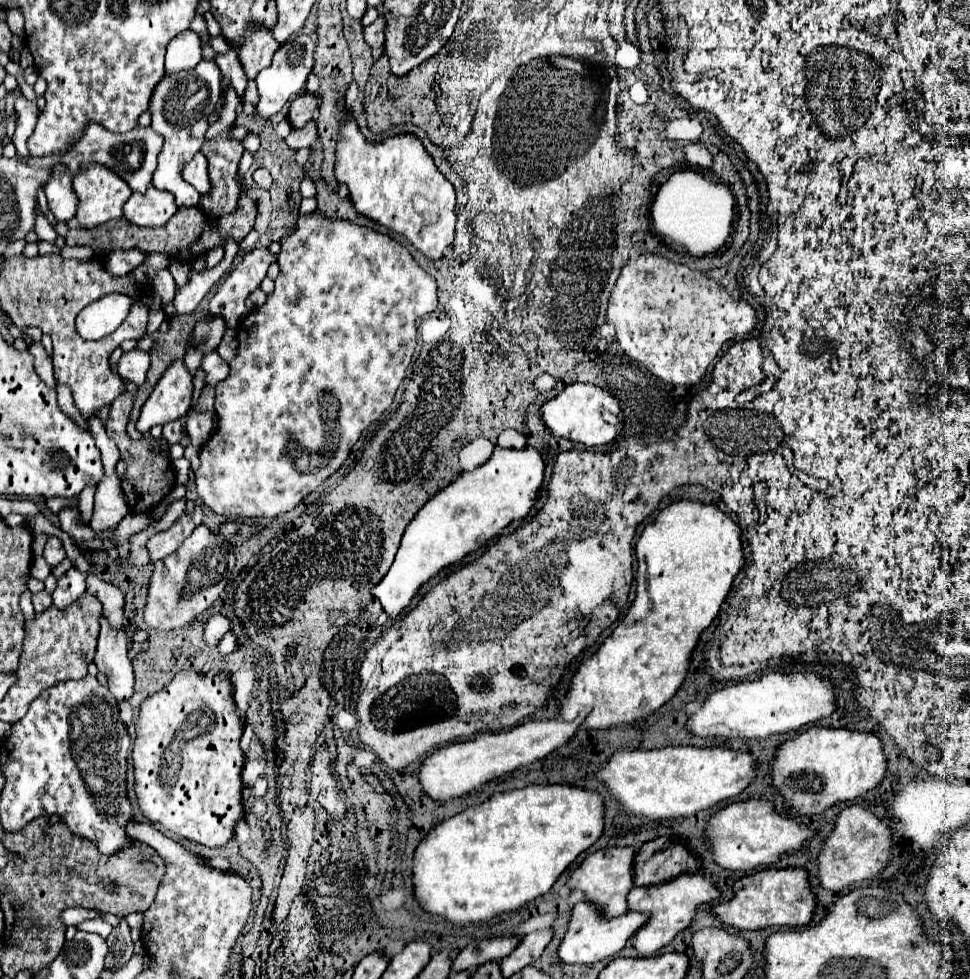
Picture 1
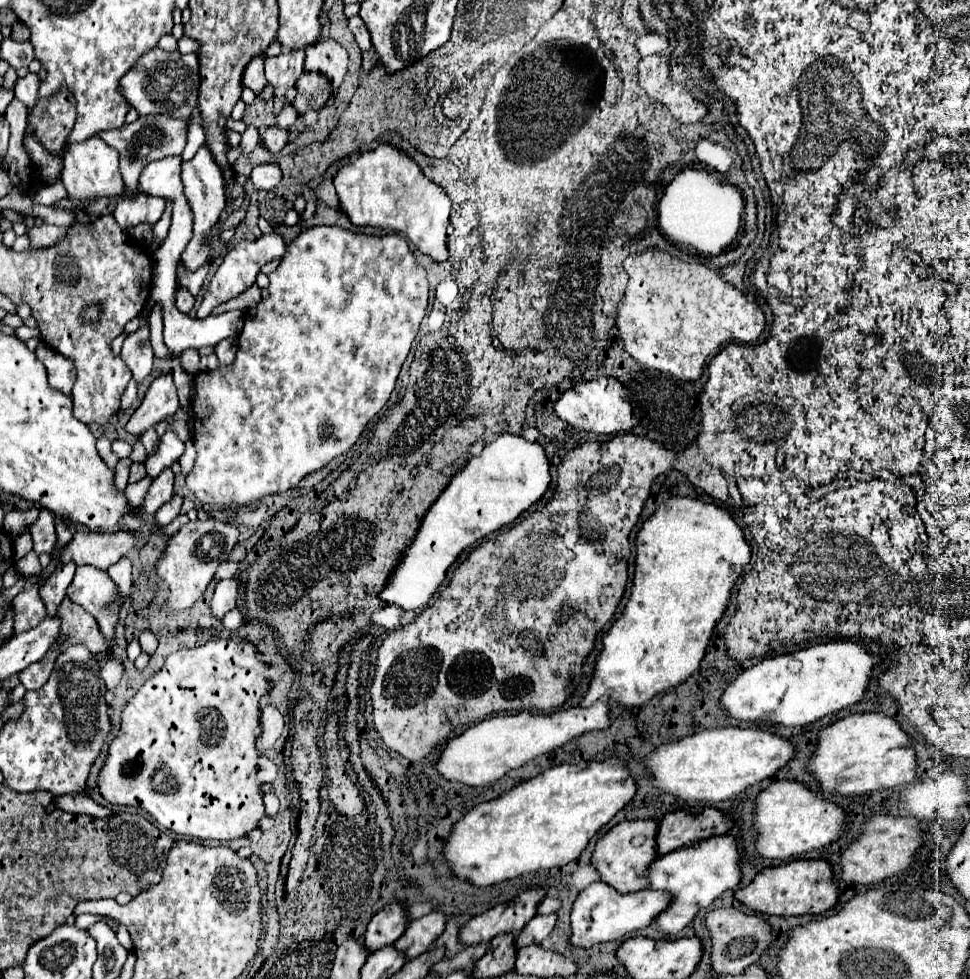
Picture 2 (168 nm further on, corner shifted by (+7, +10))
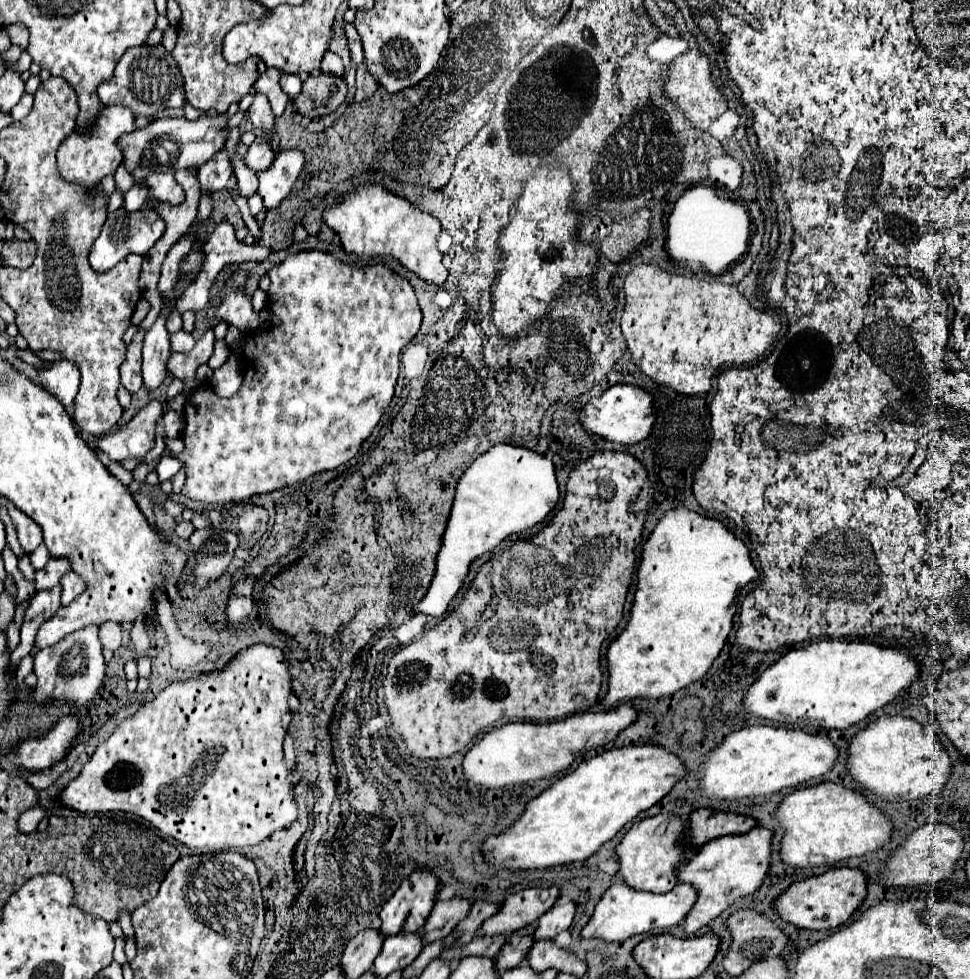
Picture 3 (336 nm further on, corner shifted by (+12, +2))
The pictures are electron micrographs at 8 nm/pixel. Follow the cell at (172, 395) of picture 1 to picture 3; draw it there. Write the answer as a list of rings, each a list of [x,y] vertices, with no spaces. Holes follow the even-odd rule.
[[[183,394],[175,396],[171,402],[151,400],[137,416],[133,416],[129,424],[115,430],[111,436],[103,436],[99,440],[99,450],[105,452],[107,458],[113,462],[121,462],[125,458],[143,460],[143,456],[153,448],[159,416],[169,408],[183,410],[183,406],[185,406]]]

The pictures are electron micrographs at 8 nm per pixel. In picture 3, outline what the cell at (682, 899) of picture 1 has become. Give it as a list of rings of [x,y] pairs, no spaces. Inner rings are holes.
[[[755,826],[745,834],[731,834],[721,836],[715,840],[705,842],[703,846],[693,852],[687,862],[675,866],[675,878],[679,884],[691,884],[697,890],[697,900],[691,912],[683,920],[685,932],[691,936],[703,926],[707,926],[713,918],[717,918],[723,910],[727,910],[739,896],[747,896],[755,892],[769,868],[769,854],[771,854],[771,832]]]

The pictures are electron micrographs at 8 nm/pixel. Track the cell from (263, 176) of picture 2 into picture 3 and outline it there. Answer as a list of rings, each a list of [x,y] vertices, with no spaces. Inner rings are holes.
[[[299,150],[277,152],[273,164],[267,170],[257,172],[259,190],[265,208],[275,208],[285,196],[289,196],[299,172],[303,168],[303,154]]]

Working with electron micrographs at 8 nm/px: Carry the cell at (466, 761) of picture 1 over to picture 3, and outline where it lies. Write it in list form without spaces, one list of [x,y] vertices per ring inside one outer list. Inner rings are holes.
[[[621,704],[607,712],[577,712],[557,722],[531,724],[531,722],[507,722],[483,734],[463,758],[463,776],[467,782],[481,788],[505,788],[511,784],[523,784],[539,778],[551,778],[561,770],[567,770],[573,760],[591,750],[615,740],[617,734],[637,718],[637,710],[631,704]]]

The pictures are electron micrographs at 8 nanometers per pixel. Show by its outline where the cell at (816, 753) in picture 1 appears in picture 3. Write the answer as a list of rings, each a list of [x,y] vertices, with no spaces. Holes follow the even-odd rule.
[[[881,716],[857,730],[847,744],[847,774],[873,796],[883,800],[915,800],[939,792],[949,776],[951,760],[935,734],[927,736],[925,728],[903,716]]]

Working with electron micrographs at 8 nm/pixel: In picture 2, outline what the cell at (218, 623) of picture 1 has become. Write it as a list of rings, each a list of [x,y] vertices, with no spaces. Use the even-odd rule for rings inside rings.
[[[220,580],[212,598],[212,612],[218,618],[224,618],[238,602],[238,580]]]

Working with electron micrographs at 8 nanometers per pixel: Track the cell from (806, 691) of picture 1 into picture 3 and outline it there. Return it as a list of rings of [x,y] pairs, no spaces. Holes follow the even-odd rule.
[[[819,640],[791,650],[769,666],[743,696],[747,714],[781,722],[783,716],[821,730],[847,728],[865,720],[873,710],[891,702],[917,680],[919,668],[903,650],[881,648],[869,642]]]

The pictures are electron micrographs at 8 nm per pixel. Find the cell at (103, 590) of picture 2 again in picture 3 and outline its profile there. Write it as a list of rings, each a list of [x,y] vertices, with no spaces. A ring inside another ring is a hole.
[[[67,572],[63,578],[61,578],[61,586],[63,586],[63,592],[61,592],[61,604],[67,606],[71,604],[81,592],[87,590],[87,584],[81,576],[77,576],[75,572]]]

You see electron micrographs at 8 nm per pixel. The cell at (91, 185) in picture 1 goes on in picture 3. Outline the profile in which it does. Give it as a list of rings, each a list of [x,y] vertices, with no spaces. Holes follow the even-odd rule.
[[[103,106],[101,110],[101,120],[97,122],[97,136],[81,136],[81,132],[73,132],[57,152],[57,168],[59,174],[69,180],[79,184],[85,190],[93,190],[105,176],[111,176],[117,166],[121,164],[123,156],[121,150],[117,148],[117,138],[125,132],[135,130],[135,116],[129,112],[125,106]]]

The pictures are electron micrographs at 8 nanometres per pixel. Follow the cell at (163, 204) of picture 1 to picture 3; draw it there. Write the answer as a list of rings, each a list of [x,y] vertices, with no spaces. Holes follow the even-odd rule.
[[[119,208],[115,212],[111,212],[103,224],[103,230],[99,234],[99,238],[95,240],[91,254],[89,254],[89,262],[93,264],[93,268],[97,268],[99,272],[109,270],[113,264],[117,264],[121,258],[125,258],[127,254],[141,254],[145,256],[149,252],[149,248],[163,236],[165,232],[165,222],[159,214],[151,212],[127,212],[125,208]]]

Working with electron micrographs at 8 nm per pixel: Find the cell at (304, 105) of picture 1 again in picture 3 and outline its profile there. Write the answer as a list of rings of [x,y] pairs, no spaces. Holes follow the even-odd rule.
[[[319,74],[309,76],[303,82],[299,96],[295,98],[295,108],[301,116],[319,118],[335,112],[347,96],[347,84],[339,76]]]

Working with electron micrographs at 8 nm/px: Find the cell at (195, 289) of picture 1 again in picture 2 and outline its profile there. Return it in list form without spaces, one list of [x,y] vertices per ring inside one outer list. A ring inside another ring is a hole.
[[[180,288],[176,292],[176,306],[182,314],[188,314],[194,308],[194,296],[186,288]]]

